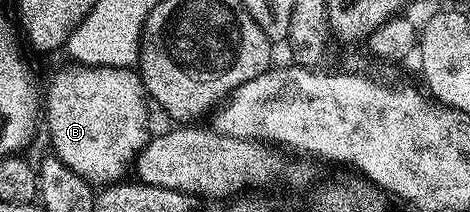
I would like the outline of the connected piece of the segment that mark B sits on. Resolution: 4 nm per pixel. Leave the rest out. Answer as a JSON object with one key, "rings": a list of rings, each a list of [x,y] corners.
{"rings":[[[72,62],[70,66],[61,68],[52,77],[51,84],[45,87],[45,123],[47,119],[47,131],[51,134],[51,147],[55,150],[52,151],[54,158],[62,161],[69,169],[73,169],[73,173],[77,173],[92,185],[118,183],[126,176],[123,175],[126,171],[130,172],[134,168],[135,161],[139,158],[143,148],[146,147],[149,138],[149,132],[147,132],[147,107],[149,108],[149,103],[143,90],[143,78],[140,77],[138,70],[129,67],[90,67],[88,63],[77,62]]]}

